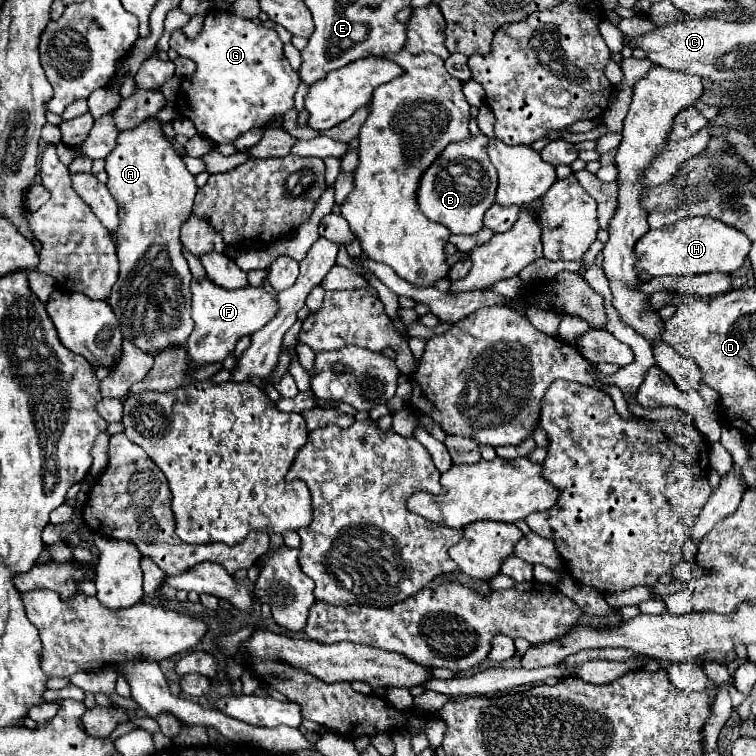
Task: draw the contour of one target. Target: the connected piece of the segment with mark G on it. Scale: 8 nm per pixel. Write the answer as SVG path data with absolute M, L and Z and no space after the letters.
M213 9L193 39L175 29L169 45L181 57L197 63L193 75L183 79L179 87L177 111L197 127L199 135L213 143L231 143L251 127L263 127L273 115L293 107L299 75L283 55L283 43L275 29L255 25L229 11Z

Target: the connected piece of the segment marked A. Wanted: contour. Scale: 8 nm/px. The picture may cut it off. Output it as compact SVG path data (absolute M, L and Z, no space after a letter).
M153 117L135 129L121 131L117 147L109 153L105 161L105 171L109 175L107 187L119 207L119 227L115 229L113 239L117 243L117 257L121 263L119 279L107 303L111 305L119 321L123 339L135 343L141 351L157 355L159 351L171 347L183 347L195 325L191 319L191 271L187 267L187 259L183 257L179 231L193 207L193 199L197 193L195 177L187 171L187 167L179 159L179 153L163 135L161 123Z

